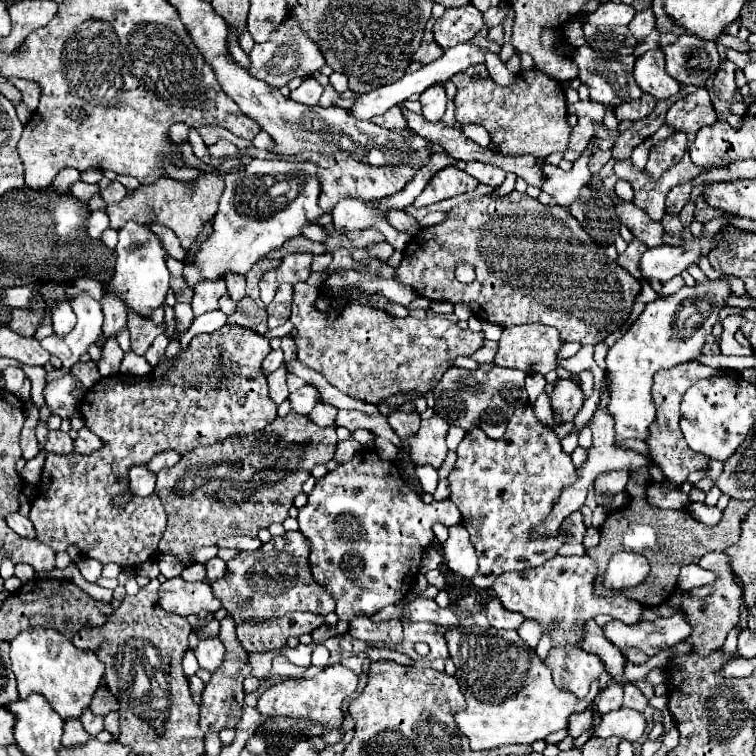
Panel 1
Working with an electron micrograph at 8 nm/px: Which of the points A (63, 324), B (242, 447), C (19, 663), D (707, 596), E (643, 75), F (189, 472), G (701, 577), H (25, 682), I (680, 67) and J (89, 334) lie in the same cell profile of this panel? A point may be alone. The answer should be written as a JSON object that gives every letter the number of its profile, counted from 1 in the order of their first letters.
{"A":1,"B":2,"C":3,"D":4,"E":5,"F":2,"G":6,"H":3,"I":7,"J":8}

